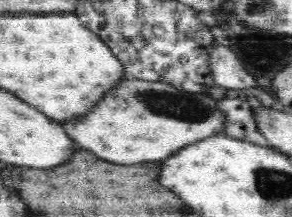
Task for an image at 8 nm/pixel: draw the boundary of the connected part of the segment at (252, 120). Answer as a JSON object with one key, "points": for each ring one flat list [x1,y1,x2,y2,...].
{"points":[[239,97,221,100,221,108,229,113,232,124,229,125,228,136,236,137,242,141,254,142,258,145,266,145,269,141,258,129,255,110,247,101]]}

